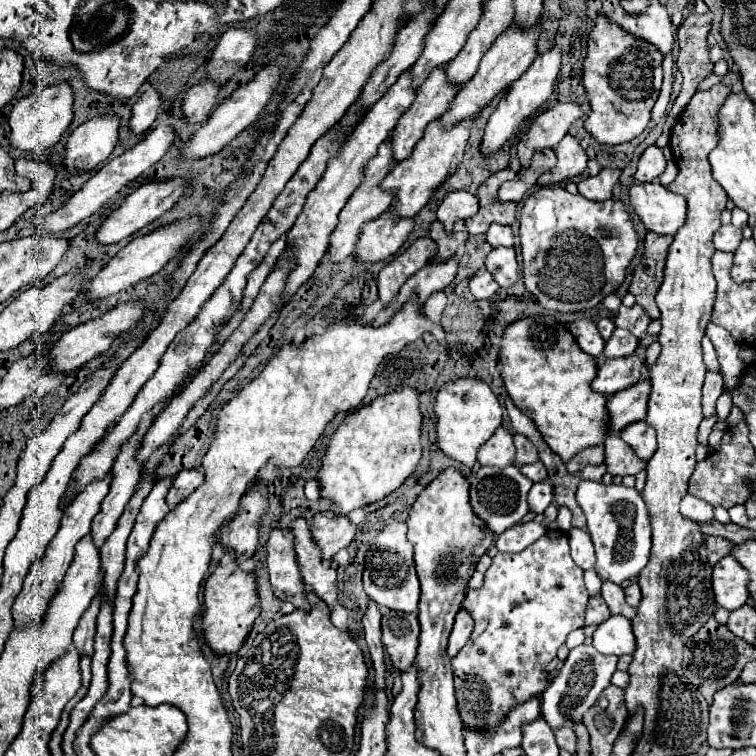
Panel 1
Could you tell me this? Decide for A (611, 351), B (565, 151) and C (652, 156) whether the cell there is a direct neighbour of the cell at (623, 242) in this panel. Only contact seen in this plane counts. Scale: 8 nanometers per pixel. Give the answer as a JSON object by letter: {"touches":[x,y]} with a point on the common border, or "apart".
{"A":"apart","B":{"touches":[551,185]},"C":"apart"}

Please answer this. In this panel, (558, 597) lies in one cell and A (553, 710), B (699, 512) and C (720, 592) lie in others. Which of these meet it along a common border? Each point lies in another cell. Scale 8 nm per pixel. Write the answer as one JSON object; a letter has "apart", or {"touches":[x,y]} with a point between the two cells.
{"A":{"touches":[546,687]},"B":"apart","C":"apart"}

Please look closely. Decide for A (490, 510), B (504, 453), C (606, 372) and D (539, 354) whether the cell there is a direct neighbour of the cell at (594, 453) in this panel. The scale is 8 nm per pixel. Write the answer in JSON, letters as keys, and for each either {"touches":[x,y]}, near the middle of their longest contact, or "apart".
{"A":"apart","B":"apart","C":"apart","D":{"touches":[582,449]}}

